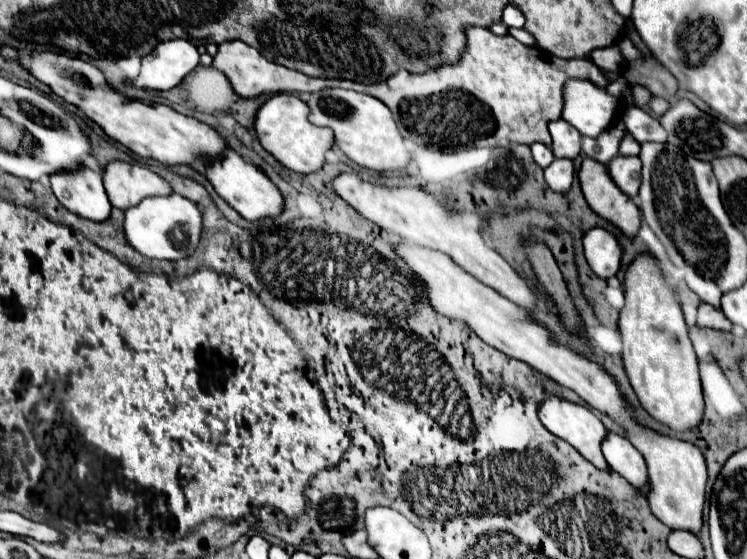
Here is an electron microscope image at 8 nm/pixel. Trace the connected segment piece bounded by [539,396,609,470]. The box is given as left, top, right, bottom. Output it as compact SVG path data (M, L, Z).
M549 396L539 406L539 420L543 422L543 426L551 434L555 434L557 438L571 444L583 458L587 458L591 464L595 464L595 468L609 470L609 466L607 466L607 462L605 462L603 454L601 454L601 442L607 438L607 430L605 430L603 422L593 412L589 412L585 406L567 402L567 400L559 398L559 396Z

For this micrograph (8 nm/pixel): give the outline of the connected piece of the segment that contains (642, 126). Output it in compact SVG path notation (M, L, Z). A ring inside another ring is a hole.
M625 108L623 122L627 132L639 142L667 142L667 132L659 126L659 120L641 108Z

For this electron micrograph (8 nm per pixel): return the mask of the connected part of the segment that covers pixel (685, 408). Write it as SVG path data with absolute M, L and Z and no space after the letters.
M649 254L637 256L625 274L625 306L619 314L619 332L623 340L623 366L645 412L675 432L699 428L703 420L699 362L683 312L673 300L657 260Z

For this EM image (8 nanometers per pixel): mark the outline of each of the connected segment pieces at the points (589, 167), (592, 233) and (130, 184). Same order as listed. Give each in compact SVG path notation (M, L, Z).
M585 158L579 168L579 182L587 204L593 212L621 228L627 236L637 236L641 212L637 204L619 192L617 184L607 176L607 166Z
M591 228L583 236L583 248L591 270L599 278L611 278L619 272L623 248L611 232L605 228Z
M111 160L105 166L103 184L109 202L119 210L127 210L147 196L157 196L157 192L173 192L171 184L159 174L145 166L127 164L123 160Z

